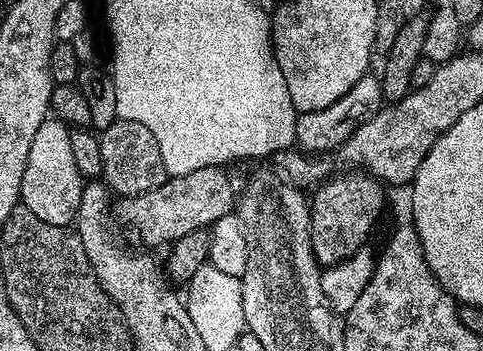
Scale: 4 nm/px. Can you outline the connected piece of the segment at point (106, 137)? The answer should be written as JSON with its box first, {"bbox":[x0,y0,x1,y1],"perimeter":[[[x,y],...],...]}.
{"bbox":[99,119,167,197],"perimeter":[[[115,119],[99,136],[101,160],[103,162],[102,179],[116,197],[140,196],[167,181],[165,162],[161,158],[161,146],[148,127],[141,122]]]}

